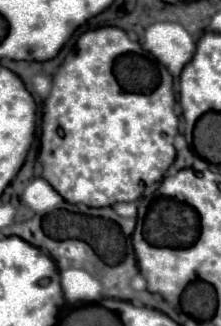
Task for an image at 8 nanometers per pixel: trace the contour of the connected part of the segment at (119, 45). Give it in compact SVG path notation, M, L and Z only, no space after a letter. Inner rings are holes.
M103 26L97 30L85 32L77 44L77 54L69 54L63 66L53 76L51 94L45 100L45 110L41 118L41 150L37 154L37 162L41 164L41 176L61 194L61 198L69 204L85 204L85 206L113 206L113 210L131 218L137 214L135 204L117 204L117 202L133 202L144 191L145 186L155 184L163 178L165 170L175 160L173 138L179 126L175 116L175 96L173 96L173 76L161 66L149 52L145 52L139 42L129 40L129 36L121 28ZM129 180L129 196L123 196L123 182Z

